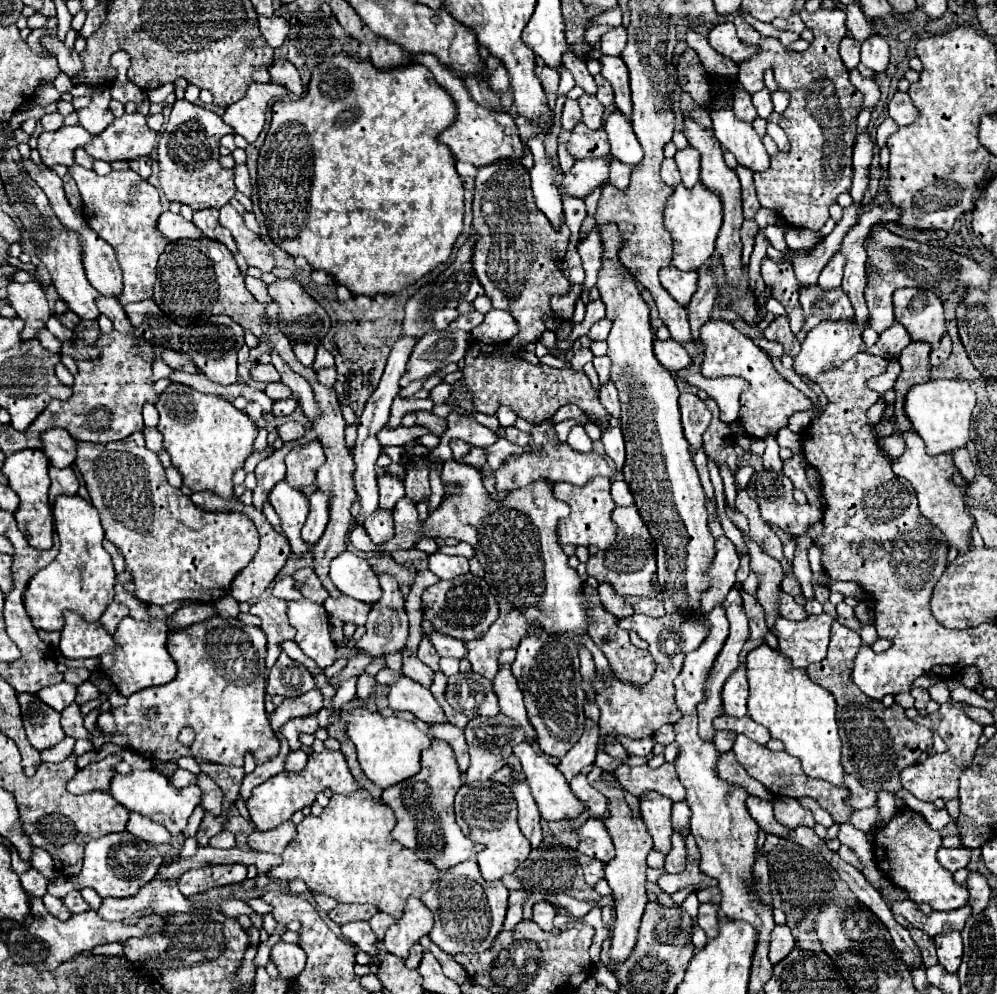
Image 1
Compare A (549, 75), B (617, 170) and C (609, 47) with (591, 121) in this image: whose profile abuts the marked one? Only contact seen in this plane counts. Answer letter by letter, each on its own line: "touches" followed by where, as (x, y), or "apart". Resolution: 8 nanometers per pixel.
A: apart
B: apart
C: apart

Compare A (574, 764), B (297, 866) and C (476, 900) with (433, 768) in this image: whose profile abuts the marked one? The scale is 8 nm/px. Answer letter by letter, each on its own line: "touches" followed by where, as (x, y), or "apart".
A: apart
B: touches (401, 843)
C: touches (457, 863)

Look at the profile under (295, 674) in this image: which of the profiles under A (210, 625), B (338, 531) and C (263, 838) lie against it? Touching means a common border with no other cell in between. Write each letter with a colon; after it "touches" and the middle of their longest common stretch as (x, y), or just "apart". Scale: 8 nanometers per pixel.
A: touches (265, 684)
B: apart
C: apart

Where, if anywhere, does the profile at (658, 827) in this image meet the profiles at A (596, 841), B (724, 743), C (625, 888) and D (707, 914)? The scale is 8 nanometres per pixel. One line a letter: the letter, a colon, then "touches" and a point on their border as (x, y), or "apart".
A: apart
B: apart
C: touches (647, 829)
D: apart

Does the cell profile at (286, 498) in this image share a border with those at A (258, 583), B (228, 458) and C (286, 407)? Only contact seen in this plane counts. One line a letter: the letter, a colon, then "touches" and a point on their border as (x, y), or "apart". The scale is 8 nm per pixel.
A: touches (287, 541)
B: apart
C: apart

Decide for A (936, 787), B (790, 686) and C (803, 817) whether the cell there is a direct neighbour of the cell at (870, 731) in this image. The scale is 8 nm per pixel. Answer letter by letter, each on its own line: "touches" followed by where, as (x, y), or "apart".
A: touches (902, 771)
B: touches (835, 716)
C: apart

